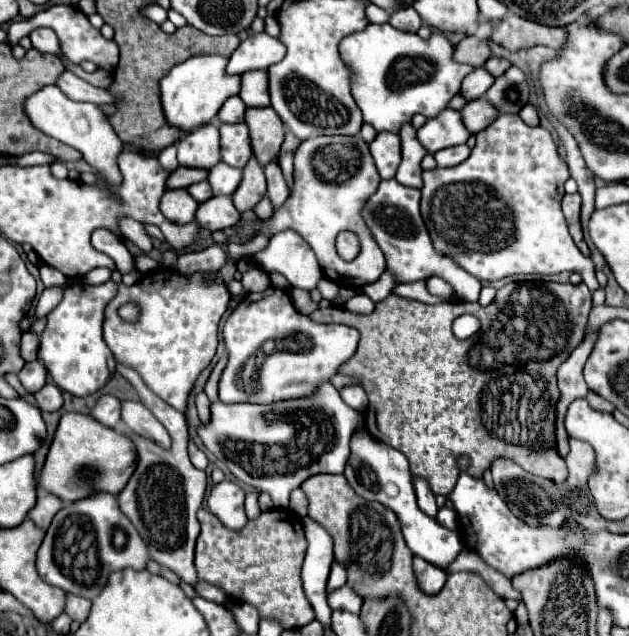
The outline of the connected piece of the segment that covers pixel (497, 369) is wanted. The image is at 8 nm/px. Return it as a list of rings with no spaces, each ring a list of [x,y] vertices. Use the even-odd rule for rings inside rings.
[[[526,281],[526,283],[504,285],[496,293],[496,299],[486,307],[482,307],[480,303],[464,303],[464,301],[446,301],[446,303],[442,301],[442,303],[436,303],[436,305],[426,305],[426,303],[404,299],[404,297],[398,297],[398,295],[388,295],[384,301],[376,303],[376,307],[370,315],[356,315],[356,313],[346,311],[344,307],[328,307],[328,309],[318,309],[318,311],[310,313],[308,317],[314,319],[316,323],[344,323],[344,325],[350,325],[350,327],[360,331],[360,345],[358,345],[356,353],[338,369],[338,373],[358,379],[360,385],[364,387],[369,399],[367,410],[374,410],[374,413],[369,415],[366,422],[366,425],[368,423],[368,432],[380,441],[384,441],[386,445],[402,451],[408,457],[412,477],[422,477],[436,495],[448,495],[454,489],[456,479],[460,475],[458,457],[462,457],[462,455],[466,455],[470,459],[468,475],[472,475],[472,477],[482,477],[484,469],[490,467],[490,463],[496,457],[508,457],[508,459],[516,461],[522,469],[526,469],[528,473],[554,479],[556,483],[562,483],[568,477],[566,463],[564,463],[562,457],[558,457],[556,443],[554,443],[554,405],[558,401],[556,369],[558,369],[560,363],[564,363],[570,357],[574,347],[578,347],[582,343],[584,327],[586,327],[586,319],[588,319],[590,309],[592,309],[592,293],[588,291],[586,285],[558,285],[558,283],[544,283],[544,281]],[[462,313],[470,313],[470,315],[478,317],[480,323],[482,323],[480,331],[474,337],[464,339],[464,341],[456,339],[454,333],[452,333],[452,323]]]

